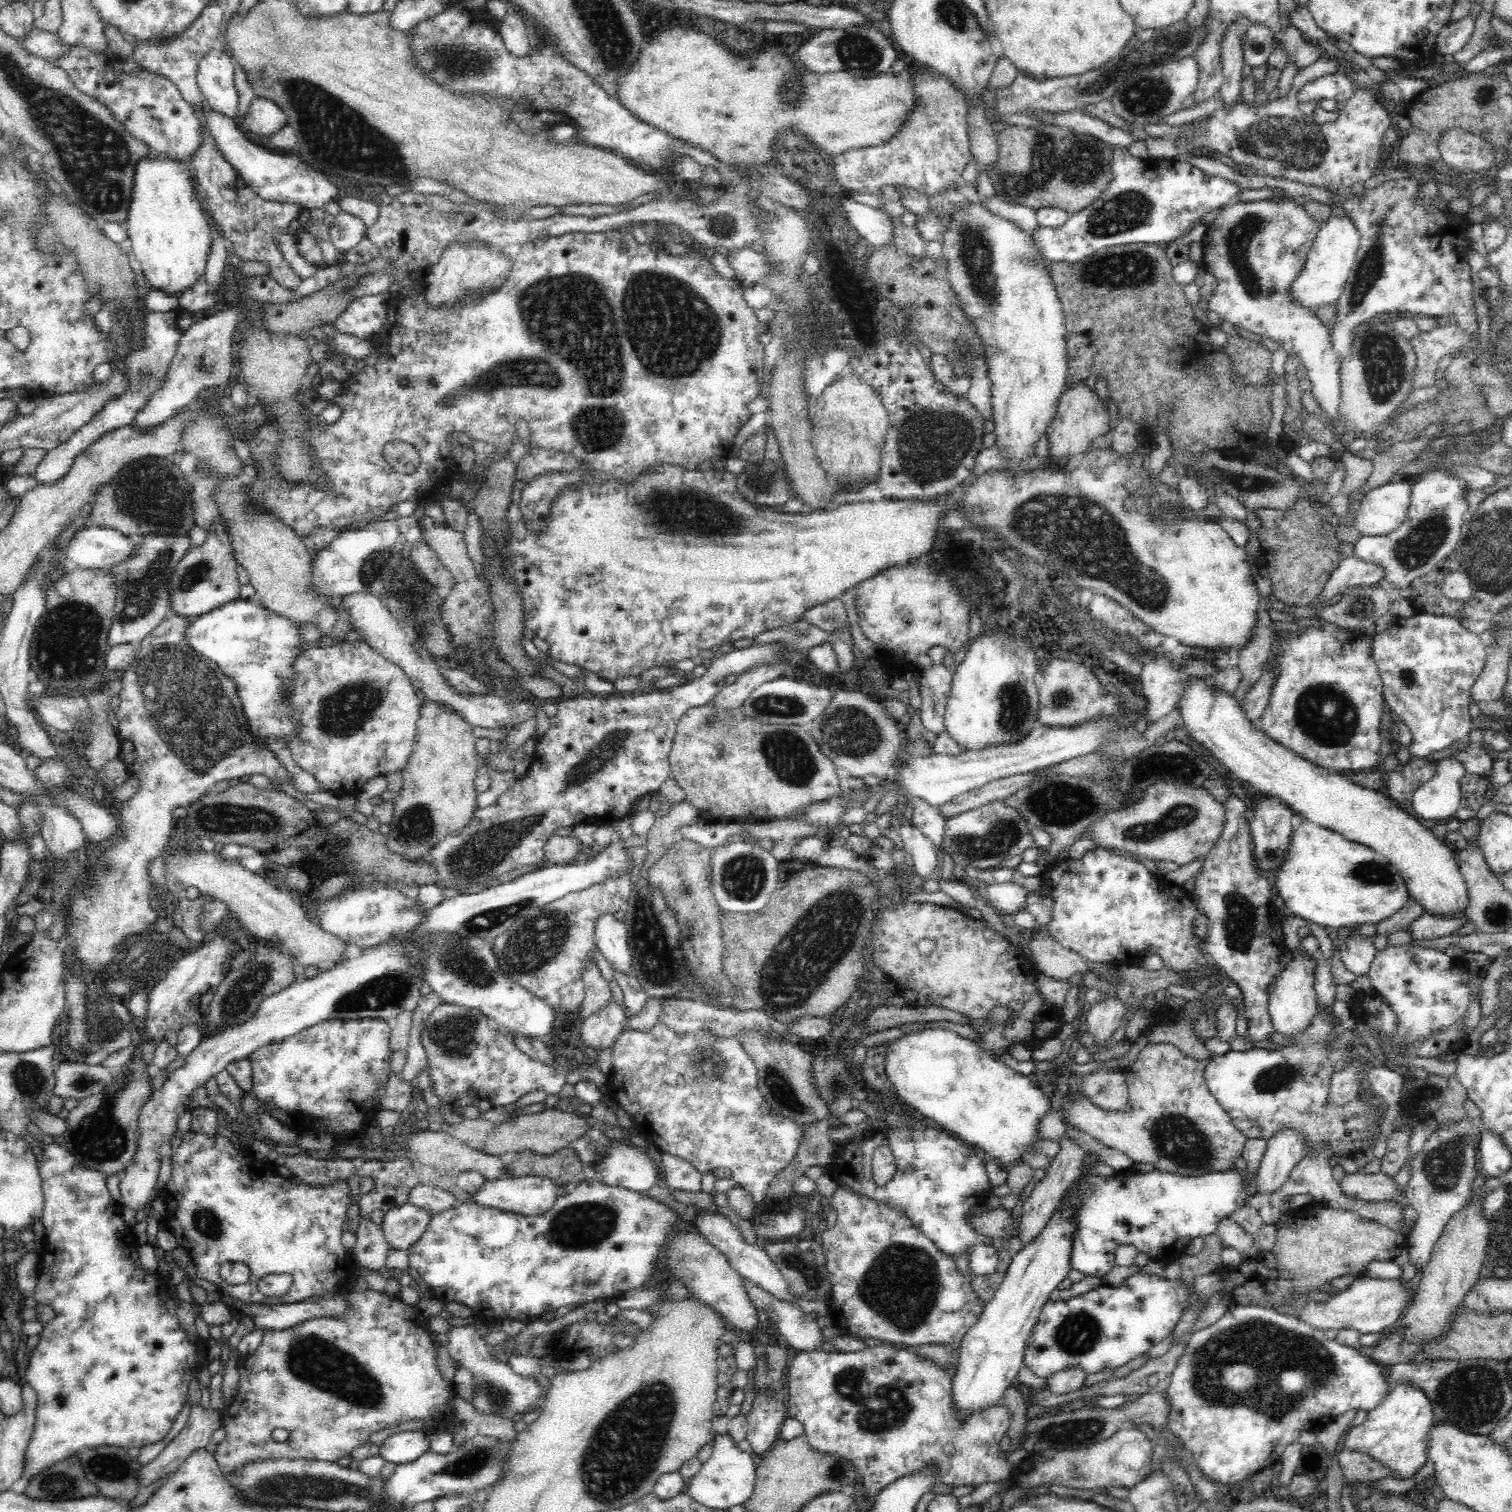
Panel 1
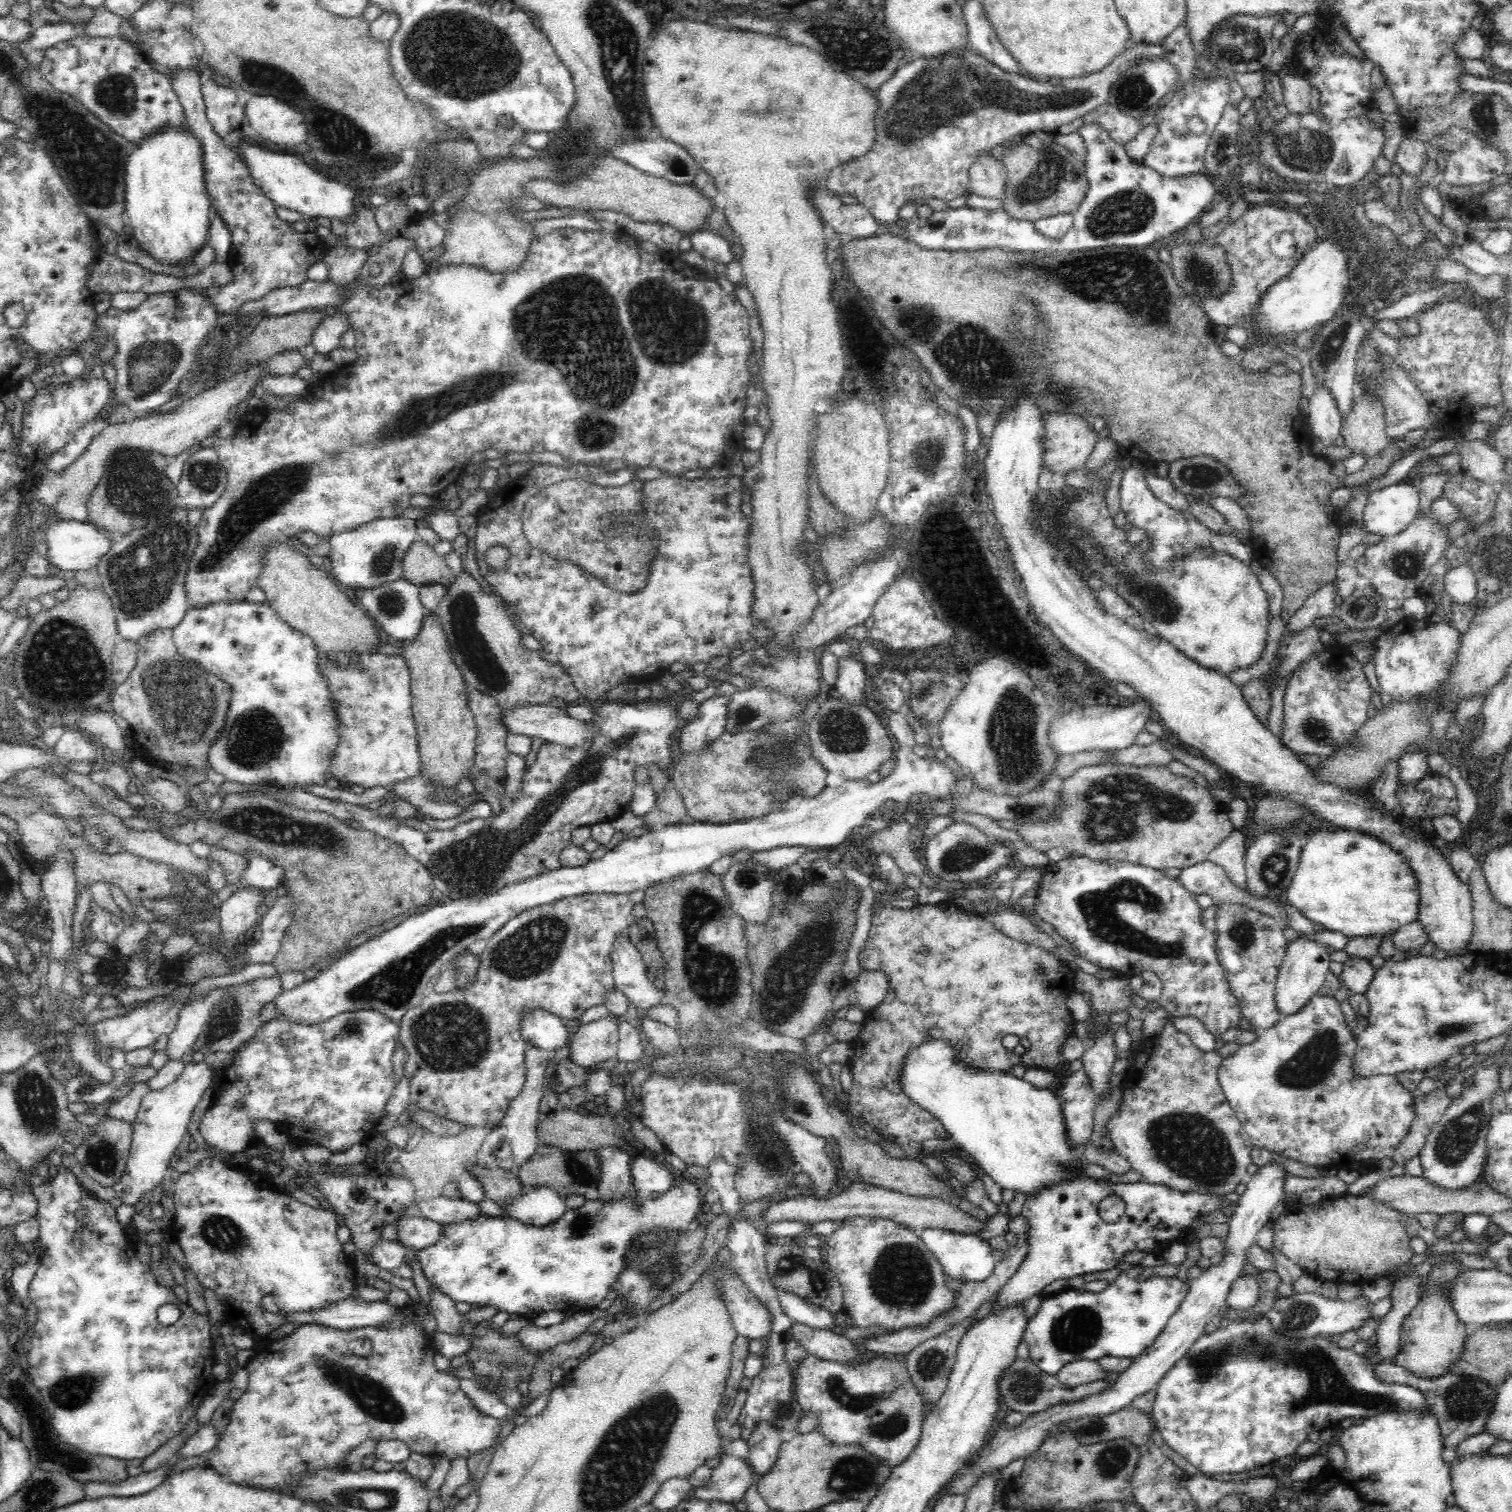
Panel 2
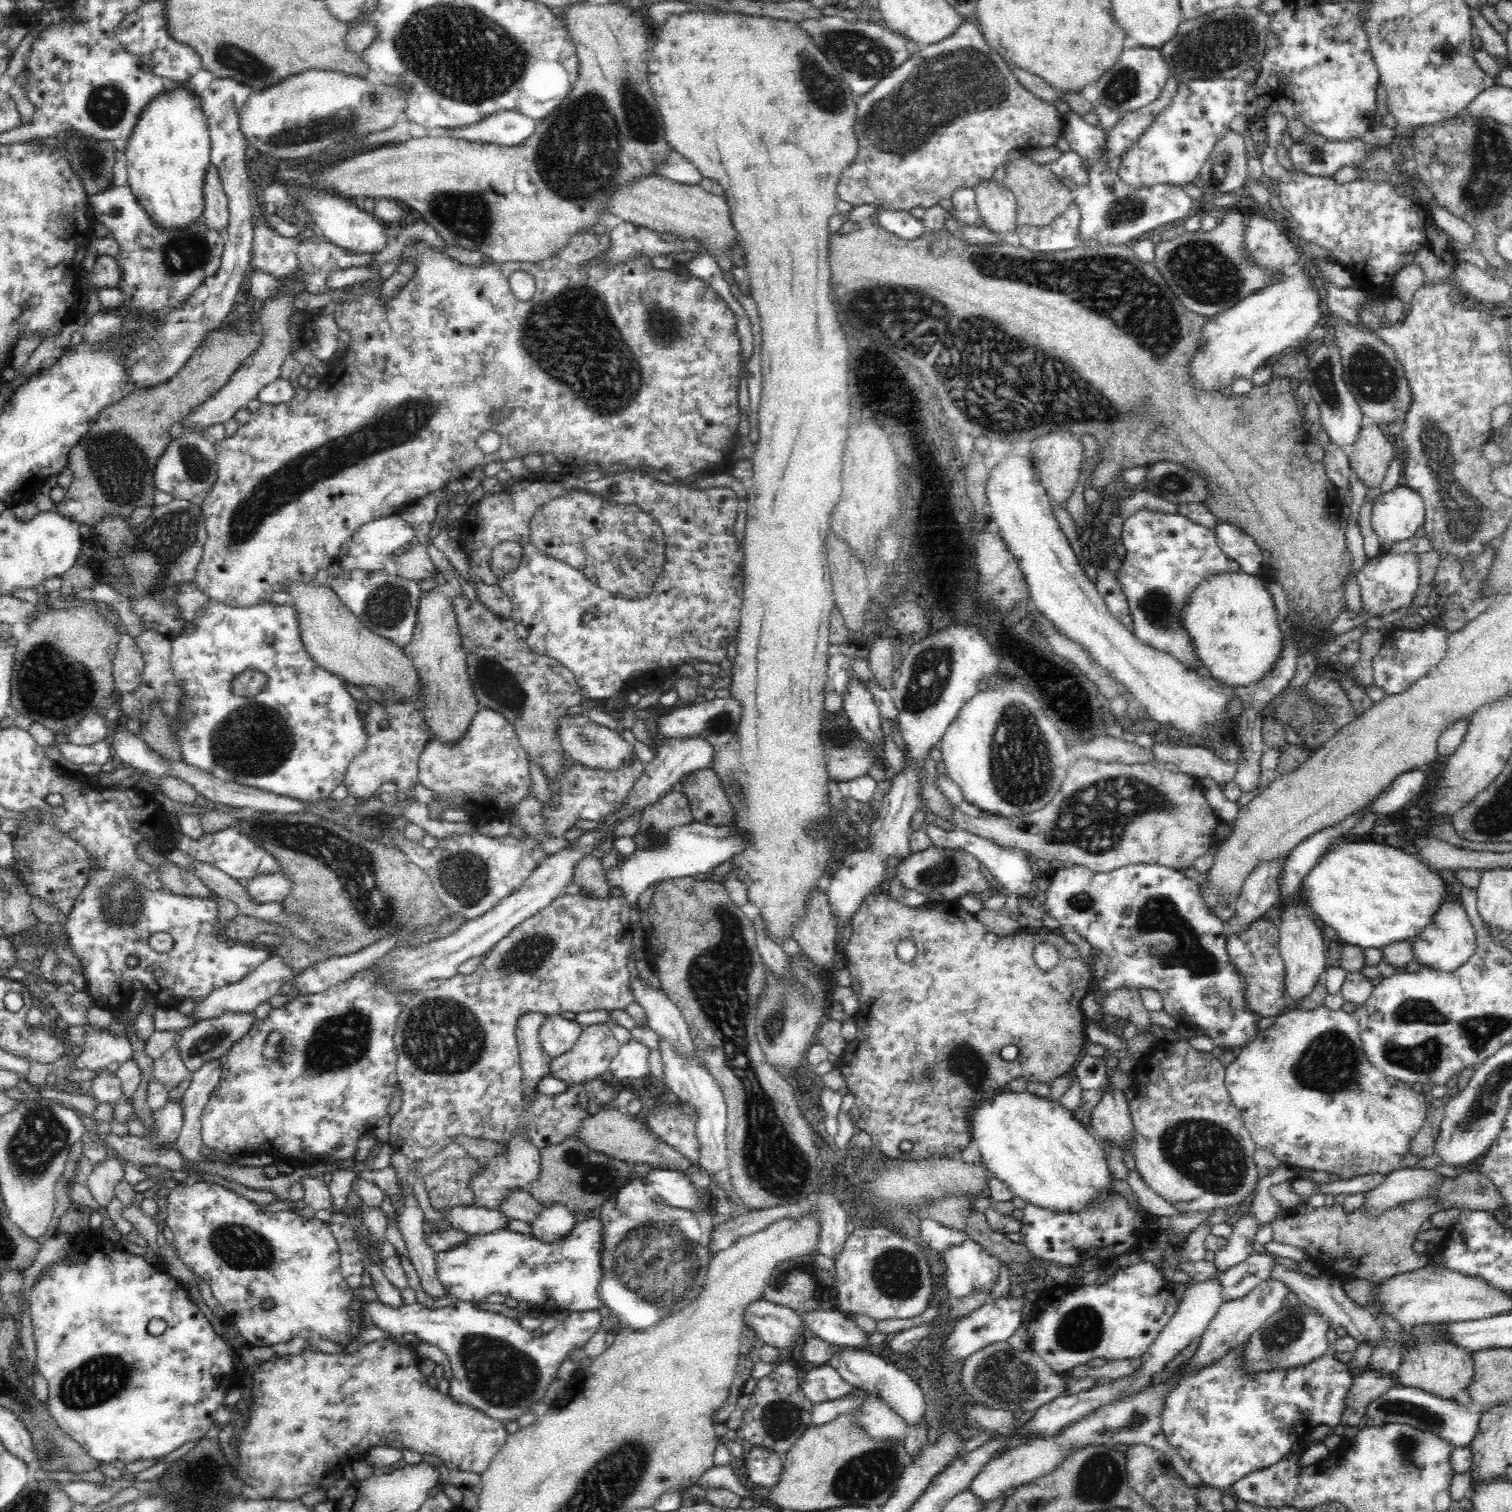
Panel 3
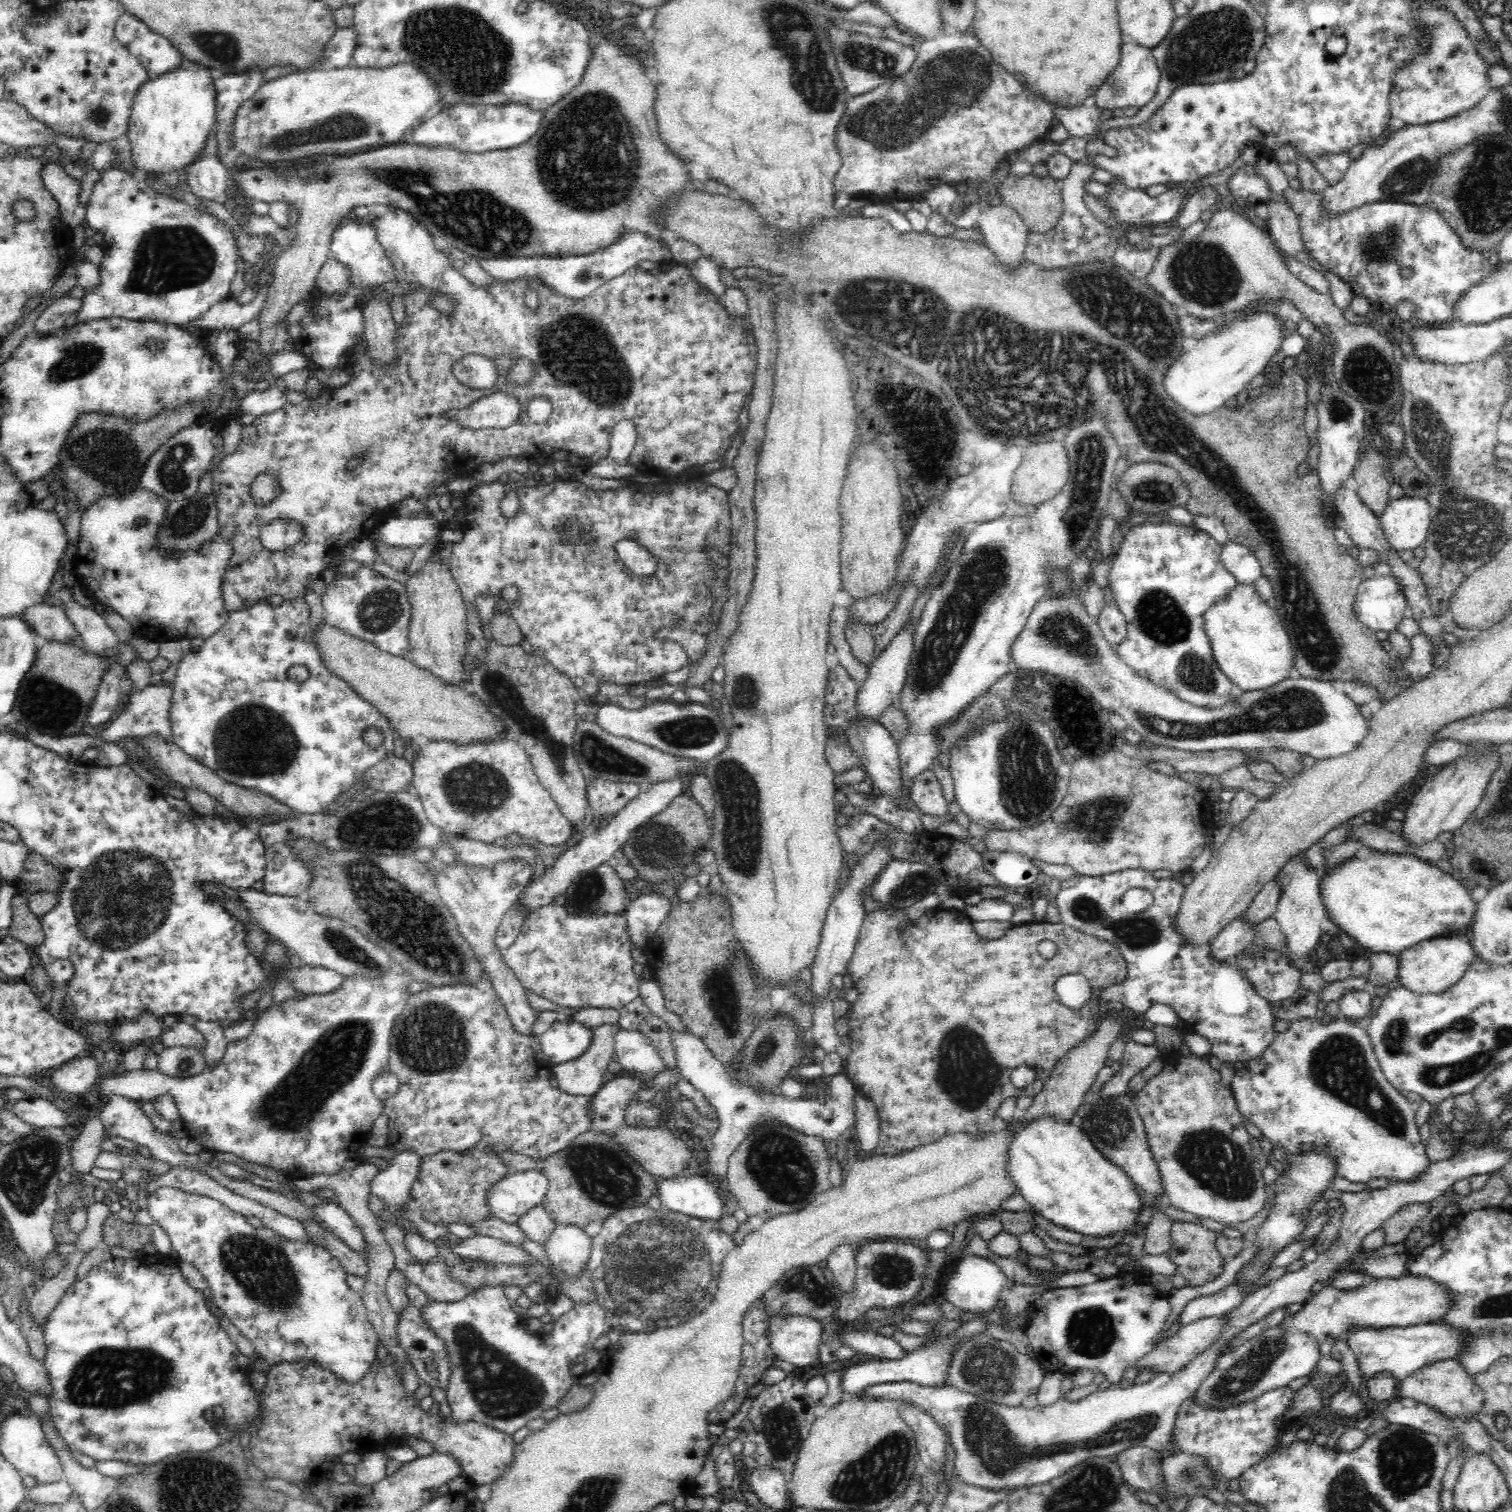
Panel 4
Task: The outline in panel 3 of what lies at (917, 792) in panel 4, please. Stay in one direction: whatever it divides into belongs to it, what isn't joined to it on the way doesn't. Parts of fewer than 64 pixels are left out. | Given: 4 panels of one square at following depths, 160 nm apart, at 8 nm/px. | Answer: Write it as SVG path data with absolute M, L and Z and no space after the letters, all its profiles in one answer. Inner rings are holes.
M1082 756L1071 763L1058 794L1050 804L1036 812L1008 818L988 814L976 818L966 815L942 793L937 779L935 762L928 757L919 790L920 807L924 810L930 810L956 828L1001 847L1020 848L1031 858L1047 862L1058 860L1069 865L1082 865L1094 873L1110 873L1116 868L1136 864L1159 864L1184 871L1212 847L1214 830L1221 824L1202 792L1201 779L1187 774L1172 774L1158 761L1155 764L1124 764L1120 761L1100 762Z

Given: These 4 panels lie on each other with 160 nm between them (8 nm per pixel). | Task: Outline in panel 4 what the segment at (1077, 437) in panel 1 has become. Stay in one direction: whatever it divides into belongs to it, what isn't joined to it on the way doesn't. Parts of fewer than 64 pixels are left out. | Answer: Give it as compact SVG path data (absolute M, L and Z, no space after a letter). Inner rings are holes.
M1054 440L1046 444L1034 444L1026 448L1024 460L1020 468L1016 470L1016 476L1012 480L1011 498L1020 508L1037 507L1039 504L1054 498L1069 476L1069 460L1066 455L1065 445L1061 440Z

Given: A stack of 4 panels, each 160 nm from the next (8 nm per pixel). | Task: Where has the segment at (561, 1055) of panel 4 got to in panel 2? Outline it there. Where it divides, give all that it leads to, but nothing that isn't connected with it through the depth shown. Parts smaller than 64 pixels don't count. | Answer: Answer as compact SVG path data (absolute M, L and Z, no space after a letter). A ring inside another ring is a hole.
M542 1009L523 1014L520 1027L524 1042L551 1054L570 1042L570 1032L564 1020Z

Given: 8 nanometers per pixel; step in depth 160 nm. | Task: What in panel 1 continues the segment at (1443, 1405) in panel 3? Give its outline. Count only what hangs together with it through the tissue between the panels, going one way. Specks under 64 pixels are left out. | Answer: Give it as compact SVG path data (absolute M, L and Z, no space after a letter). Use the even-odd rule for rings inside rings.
M1234 1305L1217 1322L1208 1327L1197 1330L1190 1334L1186 1348L1182 1356L1176 1362L1170 1384L1164 1392L1164 1399L1168 1403L1166 1408L1166 1430L1180 1439L1184 1449L1188 1451L1188 1458L1209 1480L1216 1483L1230 1484L1248 1478L1256 1472L1272 1466L1275 1461L1280 1461L1282 1452L1287 1446L1298 1441L1301 1432L1314 1432L1318 1428L1328 1426L1337 1416L1342 1416L1348 1410L1364 1410L1370 1412L1378 1406L1379 1401L1387 1395L1393 1388L1382 1375L1381 1366L1376 1366L1376 1362L1364 1356L1356 1347L1348 1347L1340 1344L1336 1339L1330 1340L1325 1337L1325 1333L1310 1327L1305 1321L1299 1321L1296 1316L1278 1313L1270 1307L1260 1305Z

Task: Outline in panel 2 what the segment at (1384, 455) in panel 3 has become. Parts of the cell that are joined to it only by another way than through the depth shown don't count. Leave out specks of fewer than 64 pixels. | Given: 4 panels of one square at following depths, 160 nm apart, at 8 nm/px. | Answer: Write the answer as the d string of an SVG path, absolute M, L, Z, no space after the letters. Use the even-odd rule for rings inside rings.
M1360 396L1350 413L1342 419L1341 435L1351 454L1364 455L1364 459L1369 461L1390 446L1391 441L1385 431L1385 413L1381 402L1374 398Z

